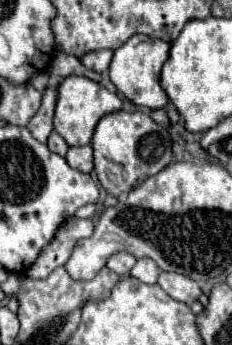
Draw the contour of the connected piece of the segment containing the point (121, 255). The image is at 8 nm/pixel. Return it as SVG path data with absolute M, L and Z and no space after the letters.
M117 252L117 254L113 254L109 258L107 268L113 270L113 272L117 272L119 276L125 276L133 268L133 264L135 264L135 256L133 254L129 254L129 252Z

